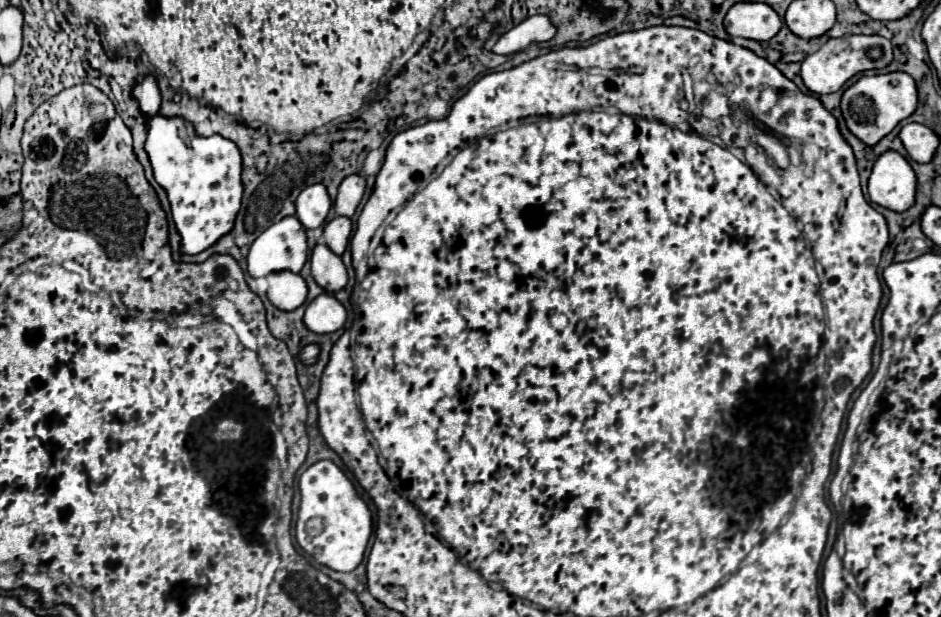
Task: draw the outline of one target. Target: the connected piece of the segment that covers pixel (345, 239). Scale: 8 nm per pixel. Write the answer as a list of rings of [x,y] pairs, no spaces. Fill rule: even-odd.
[[[336,216],[334,220],[330,220],[330,222],[324,226],[322,238],[324,238],[326,246],[328,246],[334,254],[342,256],[342,252],[346,250],[348,242],[350,242],[350,234],[352,234],[352,222],[350,222],[348,218],[344,218],[344,216]]]

